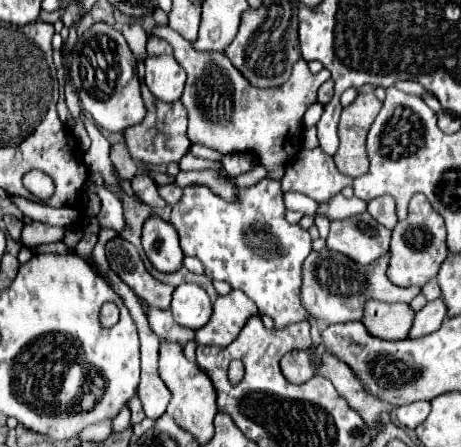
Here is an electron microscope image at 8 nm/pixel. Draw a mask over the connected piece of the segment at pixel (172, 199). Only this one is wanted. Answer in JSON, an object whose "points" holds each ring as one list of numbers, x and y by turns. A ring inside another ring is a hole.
{"points":[[176,184,160,186,160,188,158,188,158,192,160,192,160,196,162,196,170,206,174,206,174,204,180,200,180,196,182,196,182,188,180,188,180,186,176,186]]}

